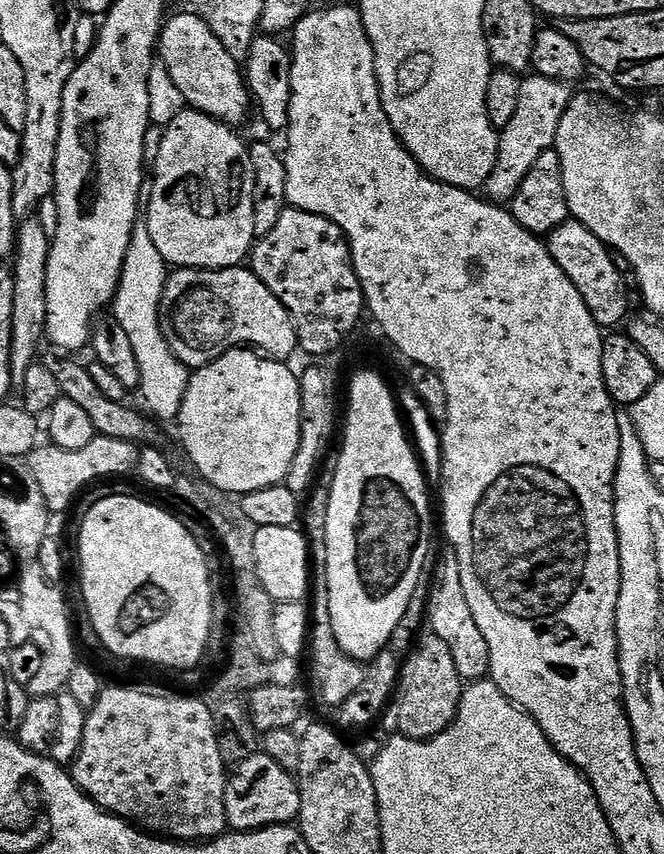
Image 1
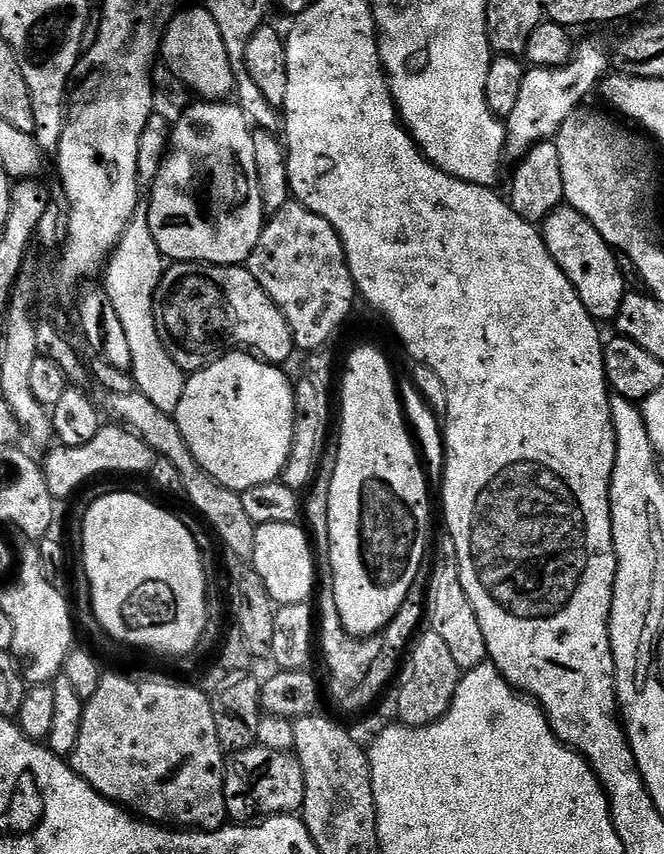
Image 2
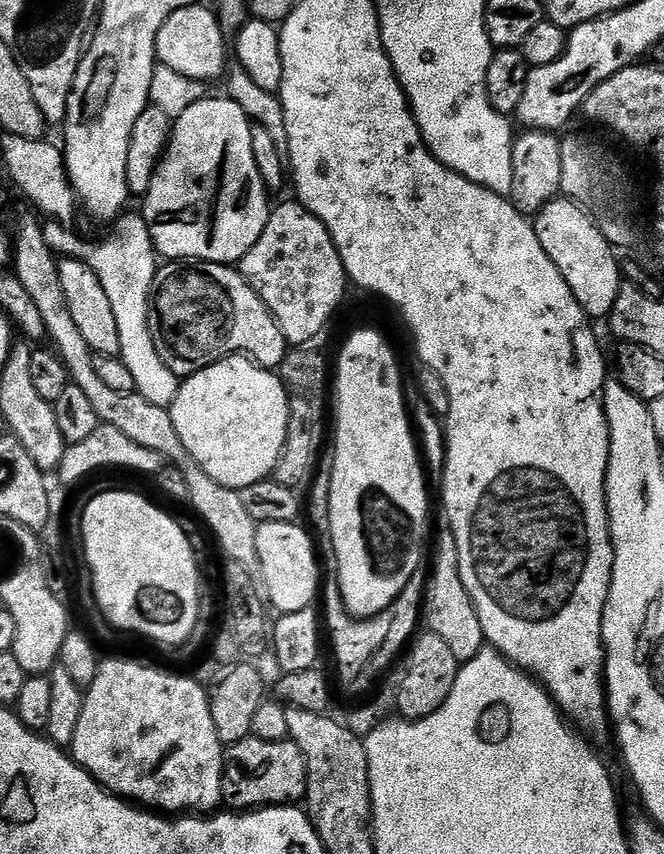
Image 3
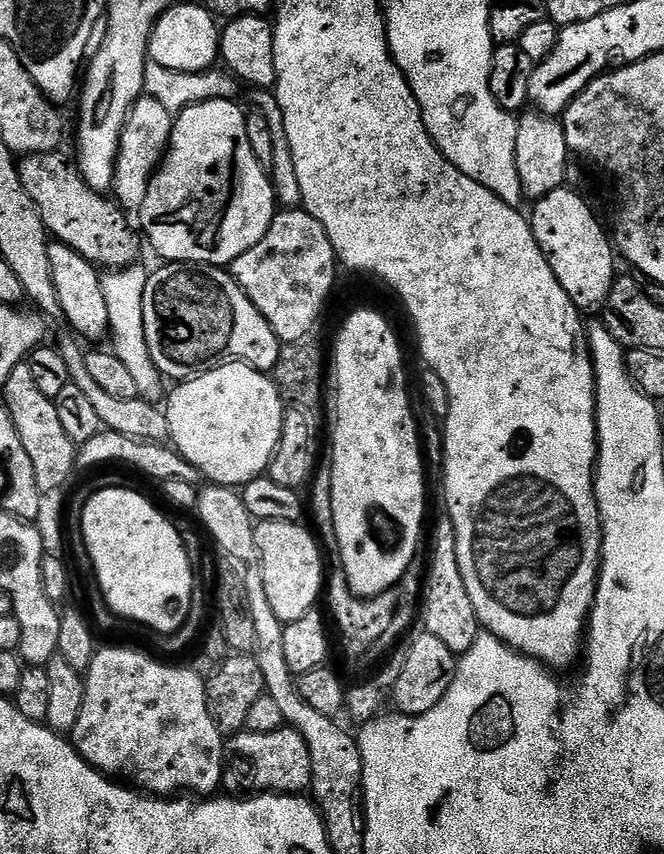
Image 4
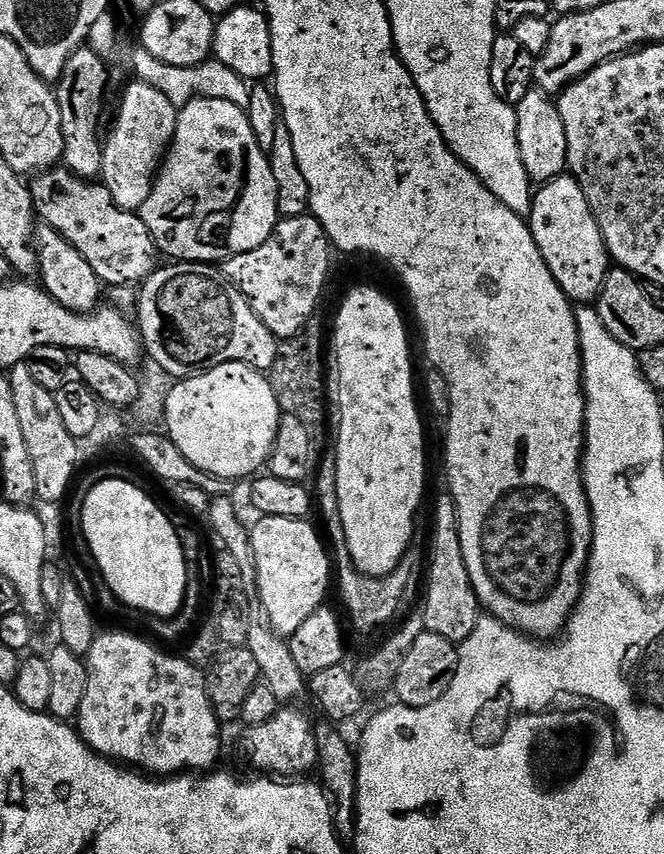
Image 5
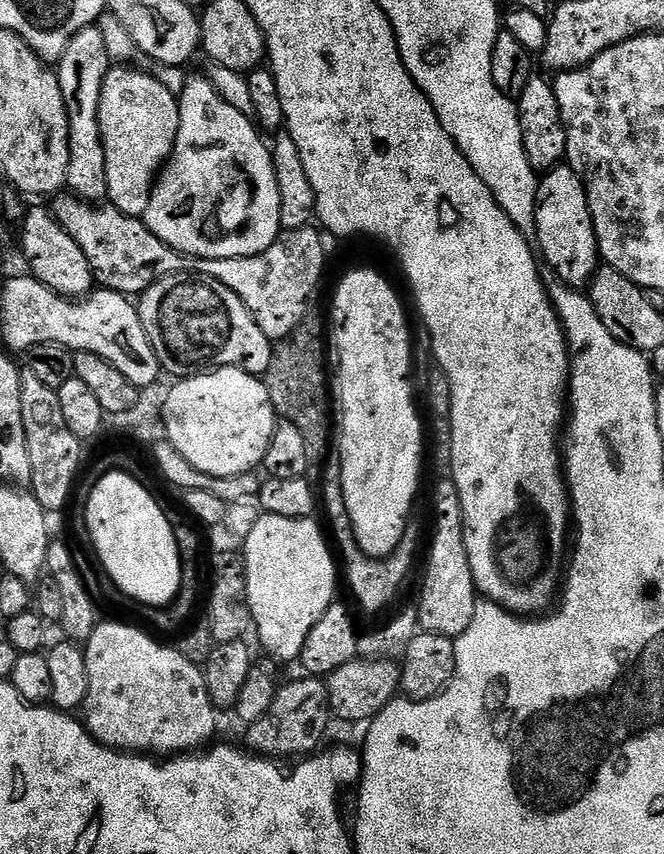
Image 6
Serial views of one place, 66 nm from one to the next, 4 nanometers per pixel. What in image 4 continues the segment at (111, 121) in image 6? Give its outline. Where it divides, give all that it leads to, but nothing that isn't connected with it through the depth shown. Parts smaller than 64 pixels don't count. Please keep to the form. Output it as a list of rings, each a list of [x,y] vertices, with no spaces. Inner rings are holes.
[[[146,94],[141,96],[140,101],[133,106],[132,113],[128,116],[120,139],[120,154],[116,157],[114,196],[119,207],[129,213],[139,213],[142,202],[146,202],[146,190],[150,190],[152,175],[160,167],[164,153],[168,150],[173,123],[173,113],[168,112],[166,106],[161,106]]]

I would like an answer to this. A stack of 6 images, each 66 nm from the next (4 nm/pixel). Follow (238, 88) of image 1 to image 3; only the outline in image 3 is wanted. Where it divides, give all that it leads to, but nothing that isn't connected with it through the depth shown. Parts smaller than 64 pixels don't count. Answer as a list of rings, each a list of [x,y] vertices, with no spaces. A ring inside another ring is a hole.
[[[197,2],[194,6],[174,10],[174,14],[162,22],[162,30],[158,30],[156,39],[156,59],[186,78],[213,82],[226,72],[224,40],[226,33],[220,29],[215,11],[211,7],[203,8],[203,3]]]

